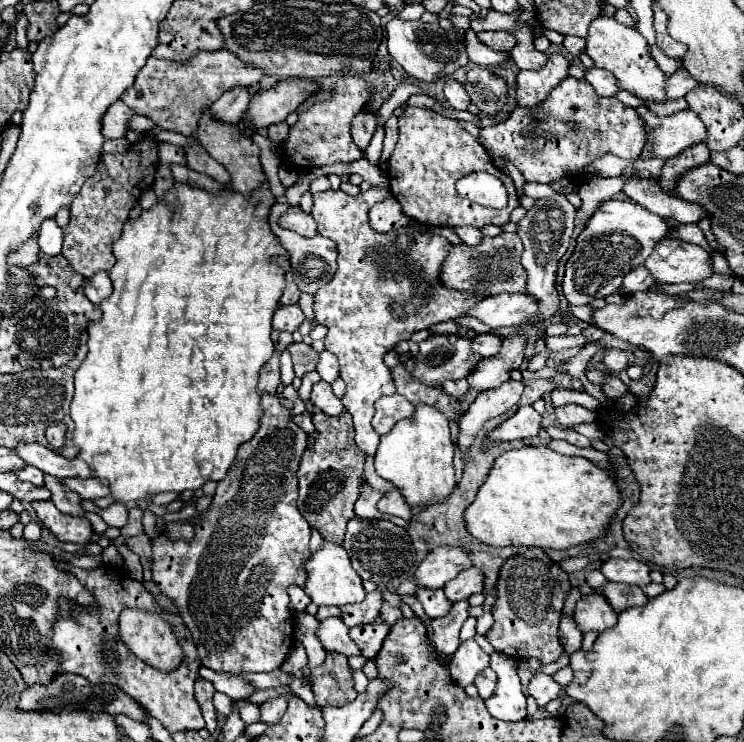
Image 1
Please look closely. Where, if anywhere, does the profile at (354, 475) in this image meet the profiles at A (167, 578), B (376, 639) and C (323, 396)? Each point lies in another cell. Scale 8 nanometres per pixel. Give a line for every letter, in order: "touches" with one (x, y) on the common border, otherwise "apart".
A: touches (298, 486)
B: apart
C: touches (331, 415)

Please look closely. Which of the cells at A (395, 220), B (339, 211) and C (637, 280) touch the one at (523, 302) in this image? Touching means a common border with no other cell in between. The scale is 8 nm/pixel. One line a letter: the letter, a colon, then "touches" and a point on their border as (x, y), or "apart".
A: apart
B: touches (473, 306)
C: apart

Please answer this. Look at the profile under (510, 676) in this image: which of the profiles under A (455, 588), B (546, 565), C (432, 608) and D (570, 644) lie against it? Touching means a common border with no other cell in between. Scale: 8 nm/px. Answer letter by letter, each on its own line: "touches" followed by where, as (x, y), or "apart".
A: apart
B: touches (506, 655)
C: apart
D: apart

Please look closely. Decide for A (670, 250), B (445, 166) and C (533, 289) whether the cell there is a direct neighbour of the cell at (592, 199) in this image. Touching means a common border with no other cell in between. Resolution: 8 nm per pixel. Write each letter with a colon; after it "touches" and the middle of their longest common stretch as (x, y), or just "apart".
A: apart
B: apart
C: touches (575, 216)

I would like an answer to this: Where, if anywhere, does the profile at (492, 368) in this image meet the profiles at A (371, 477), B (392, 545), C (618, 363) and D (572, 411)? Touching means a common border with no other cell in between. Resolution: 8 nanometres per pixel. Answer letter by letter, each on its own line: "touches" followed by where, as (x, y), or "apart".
A: apart
B: apart
C: apart
D: apart

